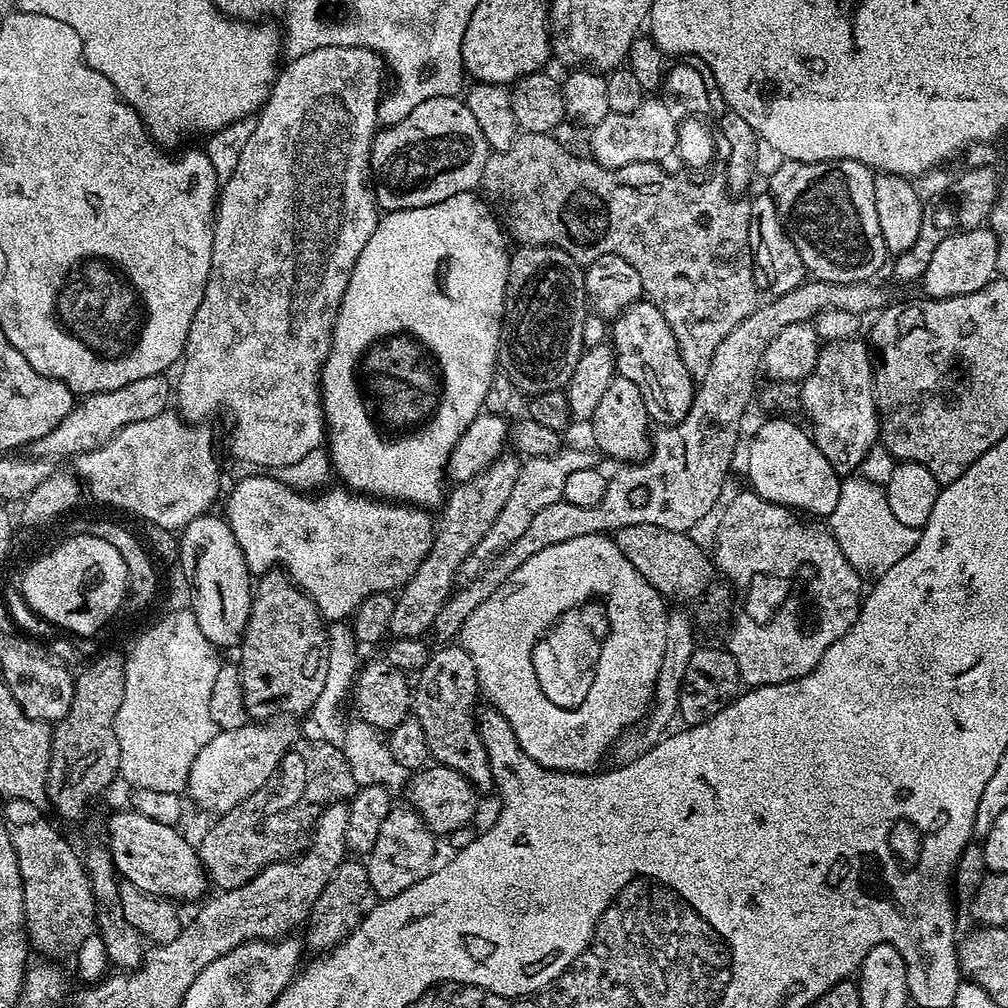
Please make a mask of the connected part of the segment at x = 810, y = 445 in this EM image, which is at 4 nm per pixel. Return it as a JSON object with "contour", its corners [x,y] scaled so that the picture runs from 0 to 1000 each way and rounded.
{"contour":[[[770,415],[762,417],[746,433],[742,440],[742,476],[745,487],[751,488],[756,494],[774,500],[778,504],[785,504],[794,510],[801,510],[806,514],[820,514],[824,512],[827,502],[831,502],[834,472],[815,454],[815,446],[806,438],[805,432],[798,429],[792,422],[782,417],[784,415]]]}

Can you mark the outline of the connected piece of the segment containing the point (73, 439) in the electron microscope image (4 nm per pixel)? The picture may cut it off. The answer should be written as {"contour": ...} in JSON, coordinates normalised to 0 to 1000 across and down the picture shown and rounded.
{"contour":[[[166,372],[137,375],[137,379],[125,379],[125,383],[117,383],[117,387],[108,389],[88,389],[80,399],[72,400],[69,411],[50,427],[42,435],[38,435],[30,442],[30,448],[36,454],[53,454],[52,452],[68,452],[74,454],[89,446],[97,446],[117,427],[129,423],[133,419],[145,419],[145,415],[153,415],[161,411],[169,401],[169,377]]]}

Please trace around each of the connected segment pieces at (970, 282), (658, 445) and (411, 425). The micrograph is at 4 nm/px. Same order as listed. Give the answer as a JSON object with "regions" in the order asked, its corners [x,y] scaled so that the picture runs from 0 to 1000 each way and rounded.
{"regions":[[[[967,226],[957,230],[948,230],[938,240],[927,248],[923,255],[923,264],[919,264],[915,275],[918,295],[926,298],[938,298],[943,294],[962,292],[966,288],[974,288],[989,273],[990,240],[983,226]]],[[[802,276],[788,288],[775,294],[766,294],[763,302],[755,301],[743,313],[736,315],[736,319],[732,319],[732,323],[728,323],[728,327],[724,327],[724,331],[716,335],[712,347],[708,347],[708,355],[704,355],[704,364],[689,382],[687,402],[681,415],[677,415],[677,419],[672,421],[652,424],[647,433],[647,447],[639,456],[620,459],[612,463],[615,465],[611,469],[603,472],[601,490],[597,490],[597,498],[593,498],[593,502],[569,502],[569,498],[561,496],[550,498],[547,502],[542,502],[537,506],[528,515],[526,522],[522,522],[521,528],[514,534],[510,534],[510,538],[506,538],[506,542],[498,545],[493,552],[480,557],[476,568],[469,575],[460,575],[435,605],[427,626],[428,633],[434,635],[432,638],[439,641],[451,636],[456,630],[456,622],[462,617],[462,613],[466,613],[466,609],[470,609],[470,605],[474,605],[474,601],[478,601],[482,593],[489,591],[492,584],[498,581],[498,577],[502,577],[502,573],[510,569],[510,565],[514,565],[518,558],[522,558],[522,554],[530,554],[530,550],[534,550],[534,546],[542,546],[542,542],[550,542],[554,538],[565,538],[565,534],[610,530],[613,525],[621,522],[657,522],[657,526],[686,529],[687,523],[710,499],[711,501],[715,499],[714,487],[718,484],[718,475],[722,472],[722,463],[725,462],[726,451],[730,448],[730,436],[734,433],[734,416],[737,415],[742,400],[751,392],[750,369],[752,373],[764,339],[768,339],[768,335],[780,323],[801,321],[807,318],[813,310],[837,308],[854,315],[860,314],[860,310],[872,311],[873,307],[882,301],[883,295],[881,295],[880,288],[869,281],[865,278],[852,278],[836,282]]],[[[471,189],[459,190],[422,206],[404,206],[378,213],[371,232],[367,232],[367,240],[363,240],[359,252],[355,252],[355,260],[351,260],[351,268],[329,324],[329,342],[317,368],[316,387],[317,400],[321,403],[323,448],[329,467],[333,472],[337,471],[336,479],[340,483],[354,490],[368,490],[386,498],[408,500],[422,506],[429,506],[434,499],[433,504],[438,496],[437,475],[441,475],[445,452],[466,419],[479,408],[482,389],[494,365],[506,246],[500,243],[502,230],[493,211],[472,193]]]]}

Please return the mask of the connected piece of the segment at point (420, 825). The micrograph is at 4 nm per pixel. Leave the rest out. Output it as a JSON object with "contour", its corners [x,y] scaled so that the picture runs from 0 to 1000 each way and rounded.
{"contour":[[[391,800],[387,803],[379,815],[379,823],[375,823],[371,843],[363,846],[365,880],[372,888],[374,885],[377,893],[386,893],[391,891],[391,887],[399,887],[399,883],[407,883],[407,879],[419,875],[419,871],[427,868],[434,856],[434,830],[408,800],[400,801]]]}

